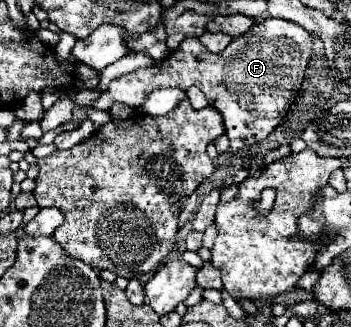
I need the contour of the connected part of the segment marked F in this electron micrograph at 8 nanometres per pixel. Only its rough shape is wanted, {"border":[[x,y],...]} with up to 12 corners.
{"border":[[262,20],[212,54],[186,38],[114,78],[70,122],[194,84],[230,148],[264,140],[300,90],[312,34]]}

